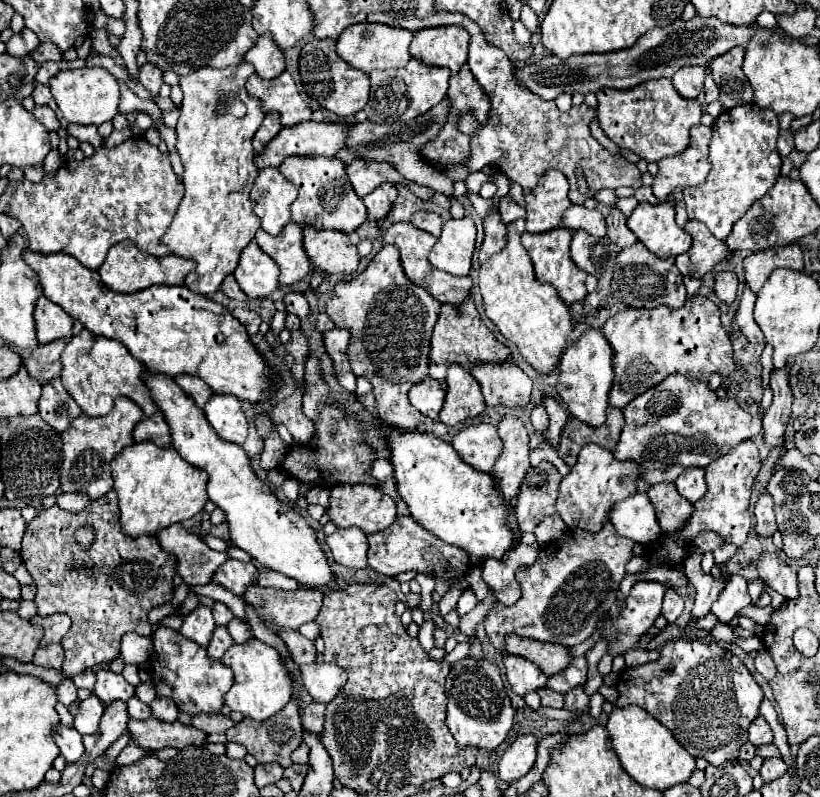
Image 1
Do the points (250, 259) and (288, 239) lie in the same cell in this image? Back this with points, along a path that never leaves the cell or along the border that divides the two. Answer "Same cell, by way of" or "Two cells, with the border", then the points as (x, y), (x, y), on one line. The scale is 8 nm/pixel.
Two cells, with the border (255, 239), (256, 245), (268, 257), (271, 257), (272, 261), (275, 261), (275, 264), (279, 267), (279, 288)

